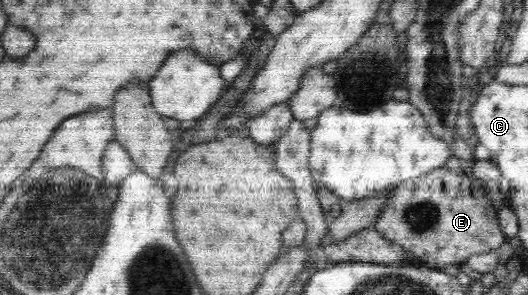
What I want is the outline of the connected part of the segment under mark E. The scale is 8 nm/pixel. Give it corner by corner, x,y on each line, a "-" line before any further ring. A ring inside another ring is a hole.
443,166
394,187
374,220
373,227
383,238
402,246
411,260
421,260
429,268
443,268
447,264
463,264
468,256
495,250
506,241
497,222
498,211
487,199
483,181
470,173
455,175

